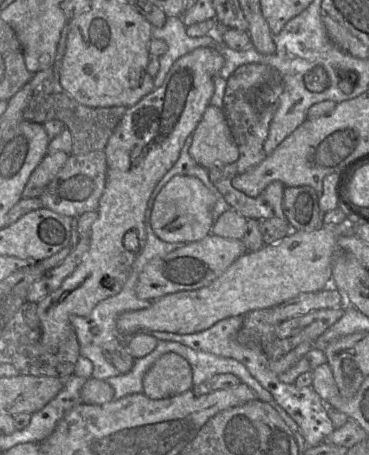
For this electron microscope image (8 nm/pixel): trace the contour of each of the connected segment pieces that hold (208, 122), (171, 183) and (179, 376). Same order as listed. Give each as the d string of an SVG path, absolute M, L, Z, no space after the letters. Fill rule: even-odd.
M207 106L192 134L189 154L206 169L238 159L238 147L222 107Z
M189 175L172 177L155 198L150 215L154 234L169 243L195 242L211 233L216 197L198 178Z
M173 352L159 357L143 377L143 393L150 399L168 398L192 387L192 370L189 363Z

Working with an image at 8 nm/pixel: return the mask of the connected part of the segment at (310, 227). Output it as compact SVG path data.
M310 186L285 187L282 208L293 231L314 231L324 226L318 195Z

